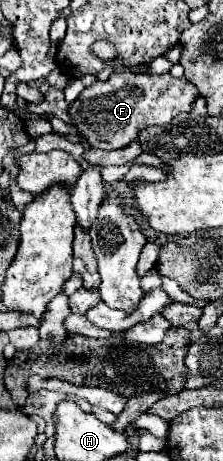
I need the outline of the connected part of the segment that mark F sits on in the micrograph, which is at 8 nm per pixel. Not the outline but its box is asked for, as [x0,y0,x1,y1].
[69,71,199,149]

